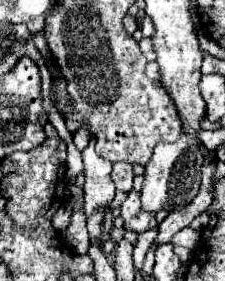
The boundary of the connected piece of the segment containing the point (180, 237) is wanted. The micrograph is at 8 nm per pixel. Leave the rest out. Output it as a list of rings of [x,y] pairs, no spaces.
[[[184,228],[184,230],[180,230],[178,234],[172,236],[174,246],[184,246],[188,250],[196,250],[198,242],[200,242],[200,232],[196,232],[192,228]]]

